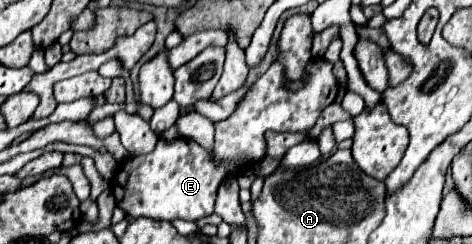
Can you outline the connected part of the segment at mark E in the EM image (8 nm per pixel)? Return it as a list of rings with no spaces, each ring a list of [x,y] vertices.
[[[312,58],[308,64],[308,74],[310,80],[302,90],[288,92],[282,88],[286,80],[280,64],[272,64],[268,72],[252,84],[236,110],[226,120],[214,122],[216,134],[210,152],[190,138],[176,138],[172,142],[160,138],[150,154],[124,162],[112,180],[116,204],[132,218],[148,216],[168,222],[174,218],[184,218],[194,222],[210,216],[214,212],[214,200],[220,184],[266,156],[266,132],[308,134],[322,110],[334,102],[338,82],[332,74],[332,64]]]

